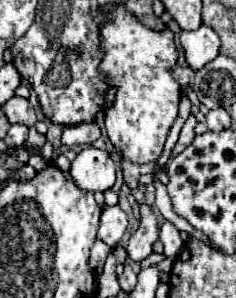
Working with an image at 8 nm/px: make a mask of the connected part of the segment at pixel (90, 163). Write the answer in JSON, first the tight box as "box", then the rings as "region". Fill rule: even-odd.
{"box":[71,147,117,191],"region":[[[83,147],[71,161],[71,179],[83,191],[107,191],[115,183],[117,167],[113,159],[95,147]]]}

